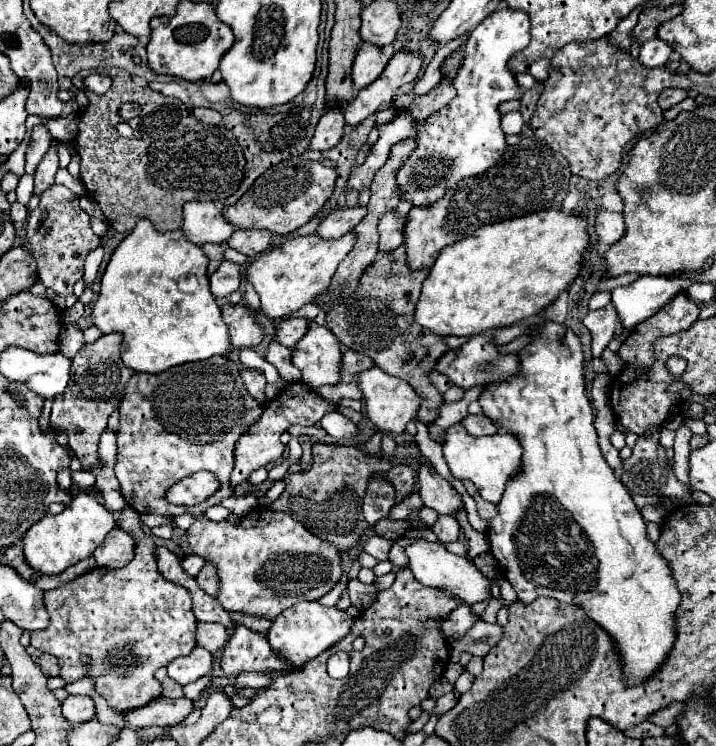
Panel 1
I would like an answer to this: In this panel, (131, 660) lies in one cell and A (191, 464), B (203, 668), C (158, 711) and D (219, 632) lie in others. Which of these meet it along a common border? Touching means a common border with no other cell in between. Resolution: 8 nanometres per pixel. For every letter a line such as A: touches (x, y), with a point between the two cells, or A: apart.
A: touches (134, 508)
B: touches (180, 656)
C: touches (141, 705)
D: touches (195, 633)

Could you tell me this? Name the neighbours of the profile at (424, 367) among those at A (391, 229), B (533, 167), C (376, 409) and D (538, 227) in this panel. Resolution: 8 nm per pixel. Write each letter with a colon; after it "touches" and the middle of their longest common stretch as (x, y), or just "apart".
A: touches (390, 252)
B: touches (408, 264)
C: touches (404, 381)
D: touches (415, 309)

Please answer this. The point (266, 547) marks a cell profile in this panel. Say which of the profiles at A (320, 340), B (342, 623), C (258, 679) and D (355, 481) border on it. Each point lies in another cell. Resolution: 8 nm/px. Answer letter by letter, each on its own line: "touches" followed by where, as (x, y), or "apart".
A: apart
B: touches (293, 605)
C: apart
D: touches (306, 528)

